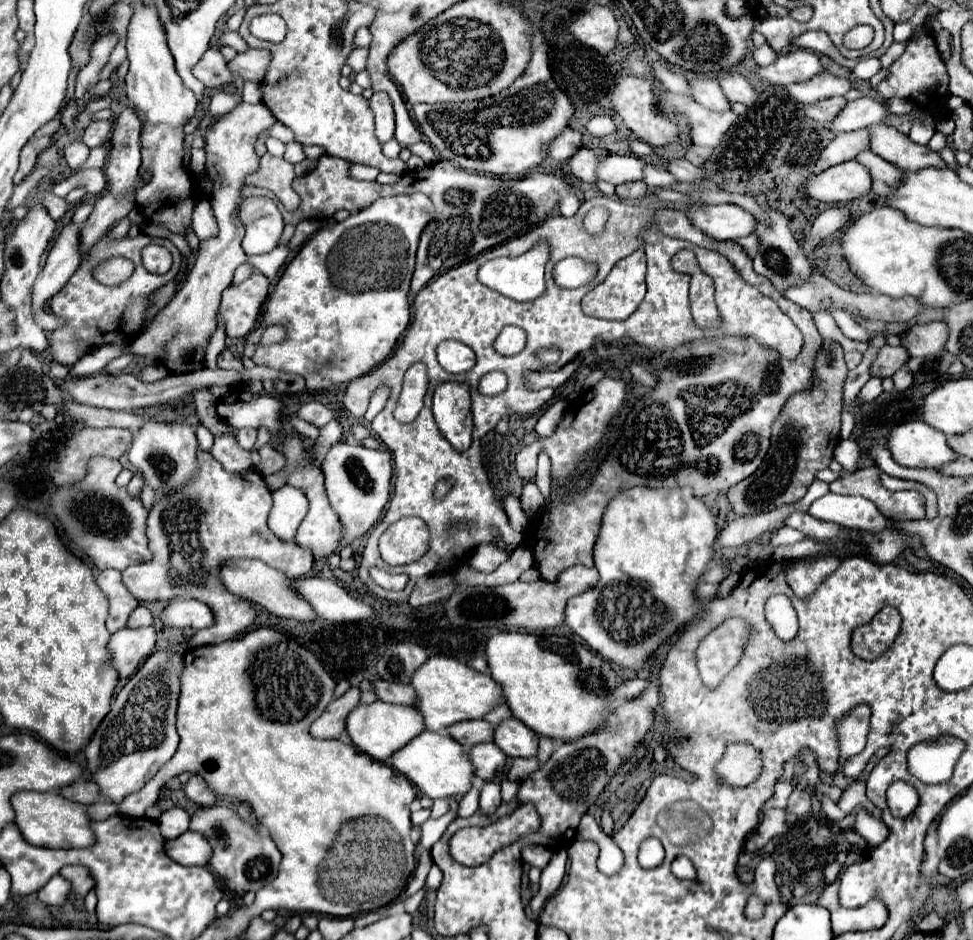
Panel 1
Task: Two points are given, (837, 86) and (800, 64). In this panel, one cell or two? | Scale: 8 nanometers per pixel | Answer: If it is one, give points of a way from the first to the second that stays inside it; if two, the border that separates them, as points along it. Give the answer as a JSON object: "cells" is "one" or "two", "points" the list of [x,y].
{"cells":"two","points":[[780,88],[783,84],[806,82],[808,79],[814,78],[814,75],[821,74],[822,71],[825,71]]}

